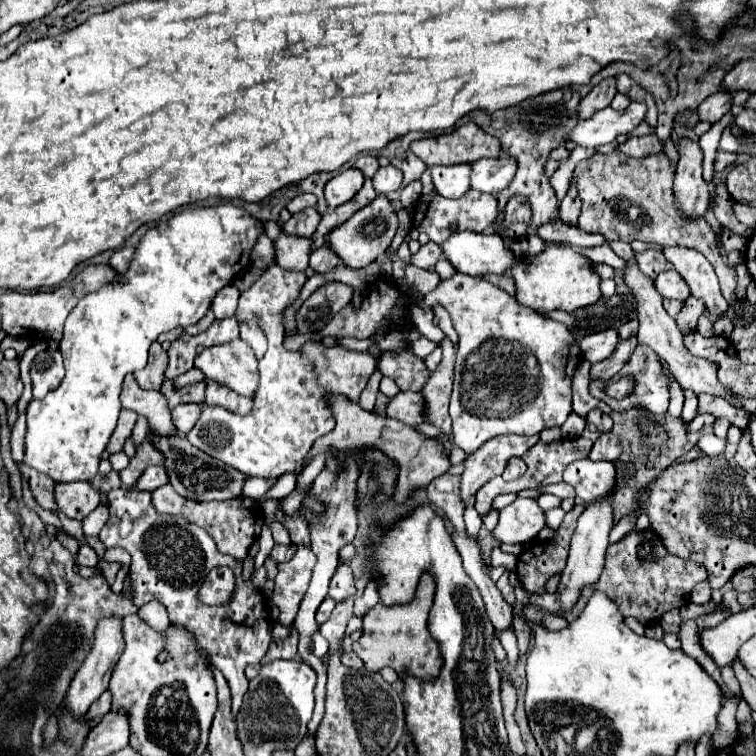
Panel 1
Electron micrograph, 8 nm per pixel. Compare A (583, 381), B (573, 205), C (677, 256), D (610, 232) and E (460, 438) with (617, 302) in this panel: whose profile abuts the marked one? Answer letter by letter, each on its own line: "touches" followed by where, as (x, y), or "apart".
A: apart
B: apart
C: apart
D: apart
E: touches (566, 327)

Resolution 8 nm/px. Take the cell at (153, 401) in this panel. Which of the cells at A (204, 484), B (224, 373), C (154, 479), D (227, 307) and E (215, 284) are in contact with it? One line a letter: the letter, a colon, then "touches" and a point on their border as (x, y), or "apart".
A: touches (160, 434)
B: apart
C: apart
D: apart
E: touches (121, 389)

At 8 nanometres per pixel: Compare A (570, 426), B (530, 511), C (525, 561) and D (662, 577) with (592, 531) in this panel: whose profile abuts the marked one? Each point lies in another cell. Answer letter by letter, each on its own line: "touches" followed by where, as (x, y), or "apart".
A: apart
B: apart
C: touches (571, 537)
D: touches (596, 578)

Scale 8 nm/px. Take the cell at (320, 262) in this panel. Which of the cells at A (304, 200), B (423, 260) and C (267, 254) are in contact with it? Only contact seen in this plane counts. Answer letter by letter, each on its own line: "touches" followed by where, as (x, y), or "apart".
A: apart
B: apart
C: apart

